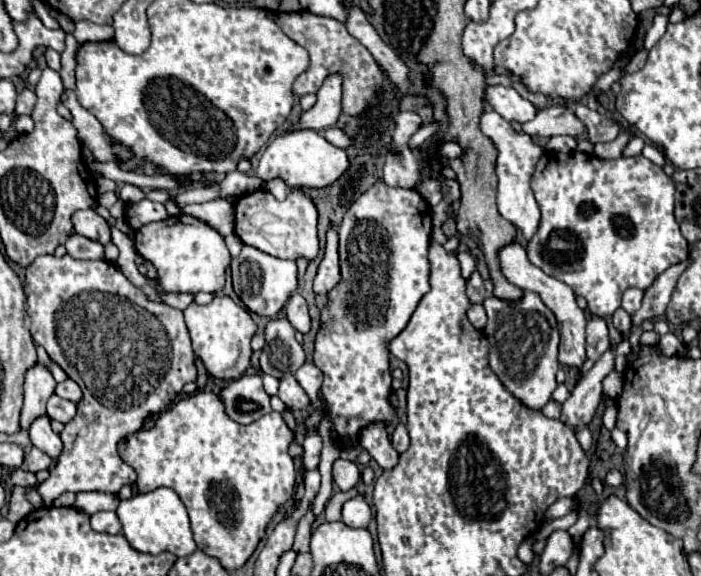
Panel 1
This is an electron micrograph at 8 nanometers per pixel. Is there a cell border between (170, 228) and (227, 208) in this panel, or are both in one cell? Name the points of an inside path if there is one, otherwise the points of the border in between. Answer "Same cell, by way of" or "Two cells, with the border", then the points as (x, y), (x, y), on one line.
Two cells, with the border (180, 214), (196, 217), (199, 221), (203, 221), (208, 226), (213, 227), (215, 231), (218, 231), (225, 238)

